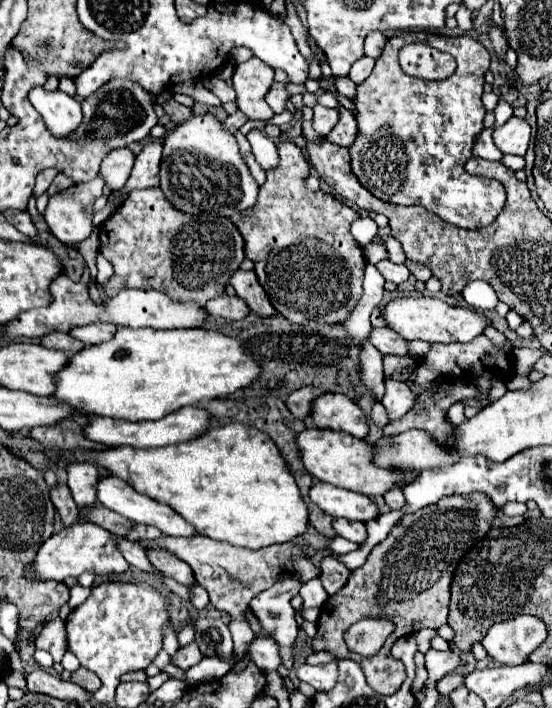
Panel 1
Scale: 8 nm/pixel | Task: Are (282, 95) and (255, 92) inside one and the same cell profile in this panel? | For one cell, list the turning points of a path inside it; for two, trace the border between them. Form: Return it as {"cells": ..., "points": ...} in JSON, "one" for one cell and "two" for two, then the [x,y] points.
{"cells":"two","points":[[274,82],[271,85],[271,88],[269,89],[269,92],[266,94],[265,97],[267,105],[271,107],[274,114]]}

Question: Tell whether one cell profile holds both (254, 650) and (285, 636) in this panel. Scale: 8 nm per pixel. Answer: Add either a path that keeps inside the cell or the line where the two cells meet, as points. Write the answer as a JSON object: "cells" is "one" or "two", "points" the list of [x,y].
{"cells":"two","points":[[264,635],[272,637],[279,644],[280,652],[283,658],[283,665]]}

